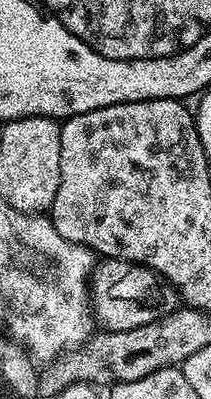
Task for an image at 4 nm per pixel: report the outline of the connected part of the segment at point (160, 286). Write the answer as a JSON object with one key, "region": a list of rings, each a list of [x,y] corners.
{"region":[[[110,257],[101,260],[93,268],[90,278],[90,300],[93,318],[98,322],[101,330],[110,333],[114,331],[130,331],[134,327],[146,327],[165,316],[167,288],[160,274],[149,269],[147,265],[137,265],[134,261],[121,261],[118,257]]]}

